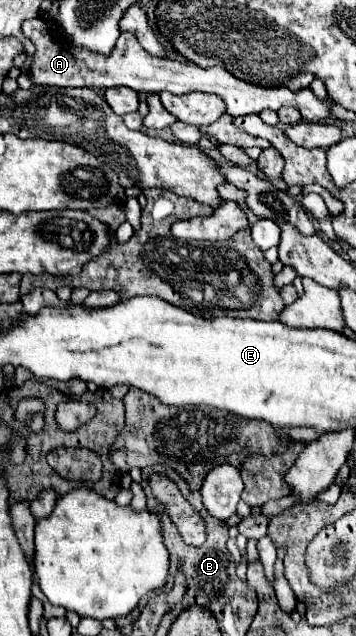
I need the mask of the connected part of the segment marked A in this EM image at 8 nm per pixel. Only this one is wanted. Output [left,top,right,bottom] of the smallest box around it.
[21,18,335,122]

